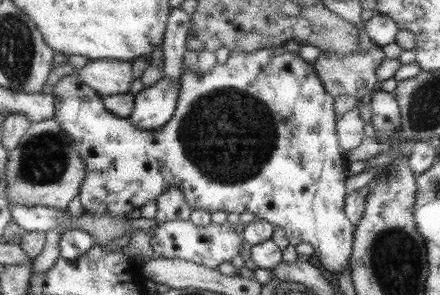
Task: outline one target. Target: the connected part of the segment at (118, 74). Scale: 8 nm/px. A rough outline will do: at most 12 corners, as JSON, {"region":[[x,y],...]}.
{"region":[[93,60],[76,74],[103,97],[125,94],[130,63]]}

